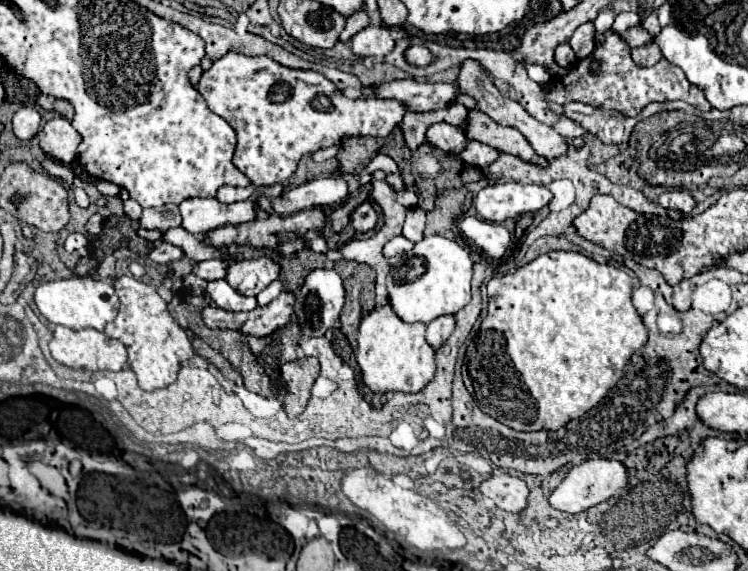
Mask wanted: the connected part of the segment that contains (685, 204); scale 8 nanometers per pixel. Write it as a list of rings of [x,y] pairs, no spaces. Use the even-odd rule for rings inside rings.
[[[668,189],[660,195],[660,205],[666,209],[680,209],[682,213],[690,213],[696,201],[686,189]]]

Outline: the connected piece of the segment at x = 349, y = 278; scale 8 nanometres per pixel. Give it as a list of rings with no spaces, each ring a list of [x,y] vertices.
[[[340,259],[338,263],[330,263],[342,279],[344,279],[344,289],[346,289],[346,305],[340,313],[342,321],[342,333],[348,337],[348,343],[352,349],[356,349],[356,333],[360,319],[364,317],[366,311],[374,307],[374,283],[376,283],[376,271],[370,265],[364,263],[354,263]]]

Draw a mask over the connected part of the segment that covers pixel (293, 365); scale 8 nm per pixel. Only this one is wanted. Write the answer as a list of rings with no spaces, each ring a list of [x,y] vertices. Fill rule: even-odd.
[[[300,357],[280,365],[272,375],[272,393],[284,405],[288,417],[298,417],[310,399],[312,385],[320,373],[320,363],[314,357]]]

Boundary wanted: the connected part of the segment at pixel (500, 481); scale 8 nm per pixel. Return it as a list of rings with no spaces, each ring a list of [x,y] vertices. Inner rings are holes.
[[[494,473],[492,477],[480,483],[480,493],[492,499],[496,507],[510,513],[518,513],[526,507],[528,487],[518,477],[512,477],[508,473]]]

